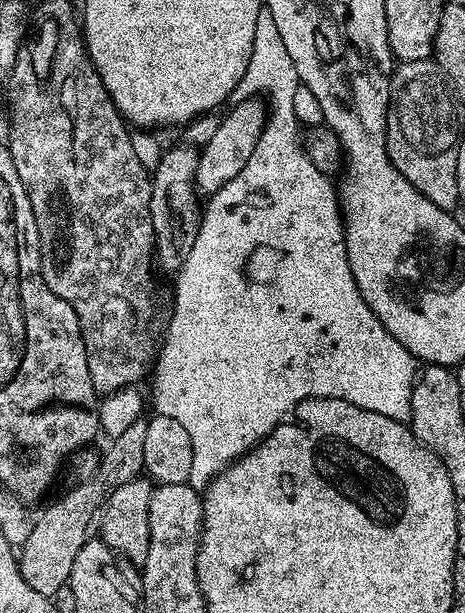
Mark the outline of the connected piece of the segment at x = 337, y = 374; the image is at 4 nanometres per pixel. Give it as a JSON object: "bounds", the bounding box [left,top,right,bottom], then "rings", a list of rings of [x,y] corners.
{"bounds":[150,38,418,490],"rings":[[[271,38],[272,40],[263,41],[263,50],[257,51],[250,58],[250,66],[246,66],[245,80],[238,82],[236,91],[234,93],[237,101],[249,99],[250,92],[248,92],[249,82],[256,80],[256,84],[265,92],[263,95],[266,97],[266,108],[270,115],[264,121],[264,129],[258,138],[258,146],[254,146],[254,154],[250,154],[250,162],[246,162],[246,166],[242,166],[242,174],[238,174],[238,178],[230,178],[230,182],[226,182],[226,186],[222,186],[222,190],[218,190],[214,195],[207,197],[206,203],[202,208],[202,215],[200,217],[200,229],[194,238],[194,246],[190,246],[190,254],[185,258],[183,266],[180,271],[175,273],[174,280],[176,280],[176,301],[172,304],[172,321],[168,324],[168,333],[164,336],[164,345],[160,348],[160,357],[156,360],[156,377],[152,380],[152,400],[150,396],[150,404],[156,407],[155,411],[161,416],[166,418],[174,418],[174,422],[178,422],[178,426],[182,426],[182,430],[186,430],[186,434],[190,436],[192,443],[192,461],[190,462],[190,474],[188,475],[188,483],[197,490],[203,490],[208,487],[211,480],[219,476],[228,465],[239,460],[246,452],[251,452],[265,436],[269,436],[271,432],[278,427],[279,424],[285,423],[286,418],[291,417],[299,408],[303,400],[321,400],[322,398],[338,398],[342,402],[350,402],[354,406],[358,406],[362,410],[370,410],[374,414],[386,414],[386,418],[394,418],[395,420],[407,421],[412,414],[412,388],[416,385],[416,378],[418,375],[418,361],[416,357],[410,354],[410,350],[406,350],[406,346],[402,346],[402,342],[398,342],[398,338],[394,338],[394,334],[390,334],[386,330],[386,326],[382,326],[382,322],[378,322],[378,318],[374,314],[374,310],[370,310],[370,306],[366,306],[366,302],[362,298],[362,294],[358,290],[358,286],[354,282],[354,274],[350,274],[350,262],[346,254],[346,242],[344,241],[344,218],[340,215],[340,202],[338,199],[337,189],[334,187],[333,181],[329,177],[322,174],[322,170],[317,170],[314,167],[314,162],[304,152],[304,145],[302,143],[302,125],[298,118],[294,116],[293,99],[295,88],[301,85],[298,78],[298,70],[294,70],[294,62],[289,56],[282,54],[279,39]]]}

